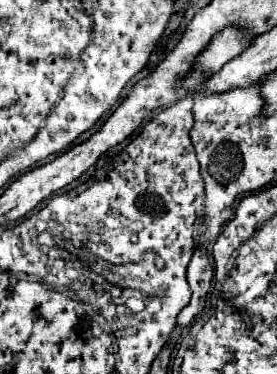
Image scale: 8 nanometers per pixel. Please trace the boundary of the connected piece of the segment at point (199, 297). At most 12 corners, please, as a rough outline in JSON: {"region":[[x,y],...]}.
{"region":[[197,252],[187,268],[189,304],[177,316],[187,328],[203,310],[212,286],[213,266],[207,252]]}

